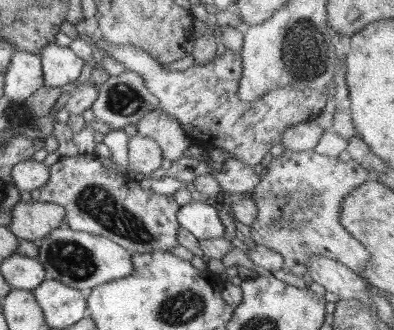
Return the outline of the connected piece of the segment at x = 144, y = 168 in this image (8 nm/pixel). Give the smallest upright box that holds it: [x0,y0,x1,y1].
[128,133,162,176]

